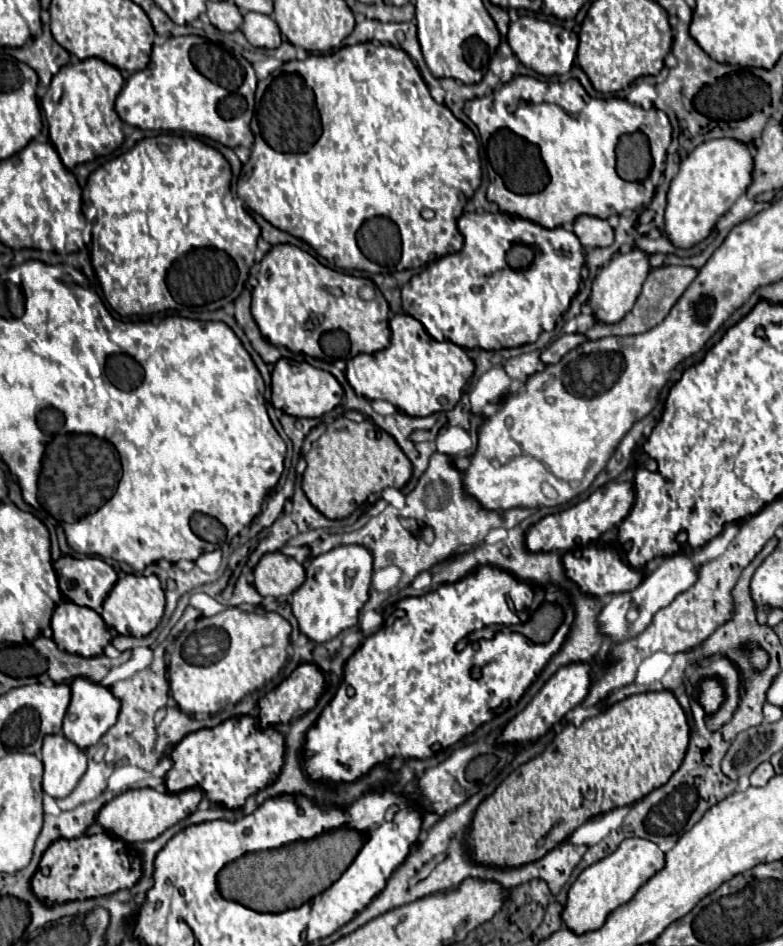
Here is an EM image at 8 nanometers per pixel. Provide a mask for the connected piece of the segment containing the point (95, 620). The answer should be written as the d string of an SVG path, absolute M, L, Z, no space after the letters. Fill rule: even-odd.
M59 602L51 618L55 644L71 654L83 658L99 656L111 642L111 630L103 618L85 606L73 602Z

